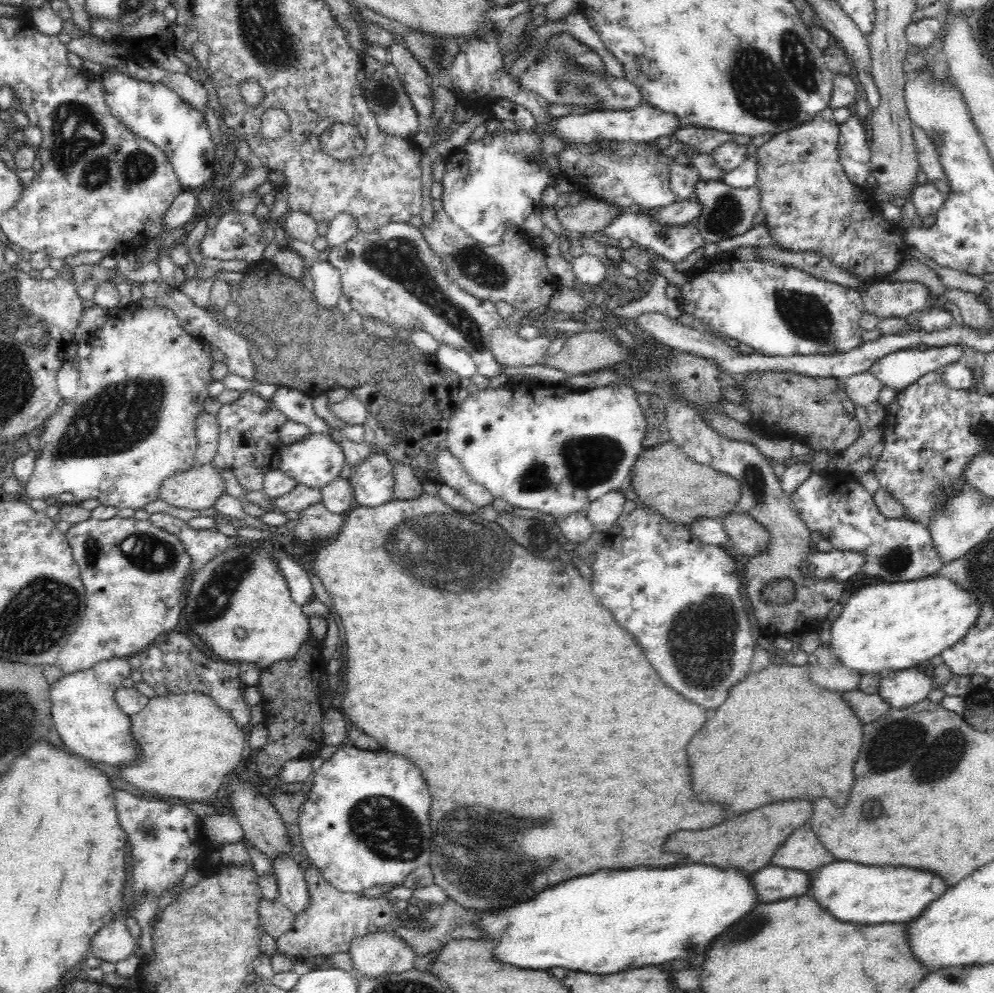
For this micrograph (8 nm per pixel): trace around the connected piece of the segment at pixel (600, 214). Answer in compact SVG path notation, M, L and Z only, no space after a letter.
M586 199L576 206L567 204L556 208L555 217L567 234L594 232L598 235L610 220L620 214L621 209L606 201Z

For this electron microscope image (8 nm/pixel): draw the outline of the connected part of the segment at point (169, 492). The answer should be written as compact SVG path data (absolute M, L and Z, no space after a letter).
M193 466L164 480L158 498L168 506L196 512L213 506L222 494L222 478L214 468Z

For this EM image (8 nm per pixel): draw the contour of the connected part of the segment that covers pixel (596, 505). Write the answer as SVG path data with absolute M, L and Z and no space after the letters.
M618 490L610 491L590 503L586 514L595 532L606 532L612 528L617 518L622 515L624 502L629 496L620 493Z

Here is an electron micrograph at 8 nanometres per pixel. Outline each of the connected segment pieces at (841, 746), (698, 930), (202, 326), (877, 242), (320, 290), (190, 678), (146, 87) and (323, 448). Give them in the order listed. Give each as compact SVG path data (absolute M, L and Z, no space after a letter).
M775 661L768 668L760 672L750 673L744 680L733 685L730 689L728 700L714 712L712 720L706 722L706 726L692 738L688 744L688 760L692 760L692 788L696 788L696 796L700 800L720 800L720 804L728 804L730 816L736 816L736 812L748 812L748 808L762 808L764 804L772 804L772 800L792 800L792 796L804 796L804 800L816 800L816 798L830 798L838 808L848 800L850 790L852 790L852 766L858 756L860 744L862 744L862 724L858 722L859 717L846 706L844 696L838 692L830 692L825 688L820 688L817 684L812 684L809 679L807 665L790 665Z
M694 864L694 866L666 868L666 870L636 868L636 870L620 870L620 872L616 872L616 870L600 870L600 872L594 872L592 876L578 876L578 878L566 880L564 884L556 884L556 888L544 888L544 890L540 890L540 896L532 896L532 900L528 900L528 904L520 904L520 906L512 906L504 909L470 910L472 913L475 913L475 918L477 918L471 922L471 926L474 929L478 929L478 933L482 933L482 941L497 942L493 951L495 960L500 960L504 965L515 966L516 969L547 971L550 968L558 967L587 974L610 975L616 972L626 971L628 968L657 966L666 962L669 963L678 958L687 960L707 950L720 934L723 934L727 928L732 927L732 924L736 924L738 920L744 918L758 904L758 893L754 889L754 884L750 884L750 876L746 880L744 871L734 868L716 870L712 866Z
M161 281L138 282L137 285L140 289L141 296L144 296L144 298L153 298L159 306L171 309L177 316L179 325L186 332L194 336L203 336L206 342L210 342L214 348L218 348L220 354L224 356L223 362L228 367L229 373L246 377L246 379L250 381L256 381L255 378L253 378L255 366L251 359L249 344L244 340L244 337L240 336L240 334L236 334L234 330L229 330L228 325L224 325L224 323L220 323L220 321L216 320L216 317L214 317L210 311L206 311L206 309L194 305L192 299L179 289L172 288Z
M826 108L812 121L770 137L755 150L755 187L759 188L759 205L764 213L763 225L771 234L770 238L776 247L794 253L821 255L863 284L872 285L886 280L890 273L898 270L906 258L907 244L902 232L890 234L890 230L897 226L882 216L879 204L873 199L873 191L864 192L862 188L854 188L856 184L848 180L839 163L840 126L833 118L833 110Z
M318 261L310 266L313 288L312 296L316 304L323 308L336 308L341 296L339 272L329 262Z
M179 626L172 632L158 636L152 644L148 645L148 648L135 655L140 674L142 674L141 680L152 686L155 696L166 696L169 693L206 693L215 701L215 704L218 704L220 709L231 713L236 726L247 731L250 729L249 712L251 707L242 695L244 684L238 680L238 668L226 664L226 661L216 664L214 660L206 658L203 647L198 644L194 648L192 636L184 634L182 630Z
M106 70L101 76L101 82L104 89L104 98L112 115L130 129L131 134L150 140L152 144L155 144L164 152L169 158L173 171L176 173L183 189L199 191L207 186L207 182L212 178L212 172L214 172L215 147L210 140L204 113L192 108L175 90L164 86L162 83L138 80L136 77L130 77L125 72L110 75L109 70Z
M324 431L308 433L298 442L282 445L278 471L292 479L296 486L307 486L310 489L324 488L340 479L339 475L346 464L345 454L340 443L330 433Z

